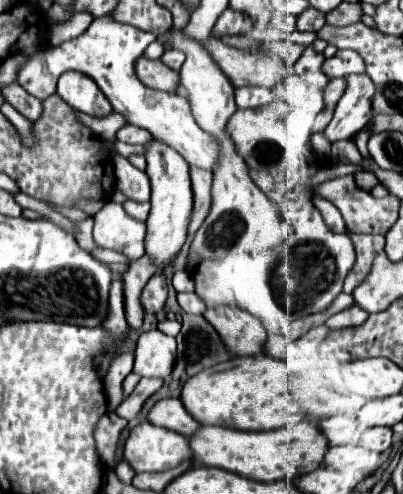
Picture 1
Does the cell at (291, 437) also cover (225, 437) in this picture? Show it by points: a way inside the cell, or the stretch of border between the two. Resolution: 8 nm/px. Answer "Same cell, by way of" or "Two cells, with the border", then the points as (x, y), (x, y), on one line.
Same cell, by way of (258, 440)

